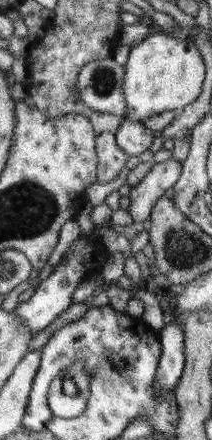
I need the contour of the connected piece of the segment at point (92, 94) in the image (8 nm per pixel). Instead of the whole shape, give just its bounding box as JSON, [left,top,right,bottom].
[76,57,127,118]

